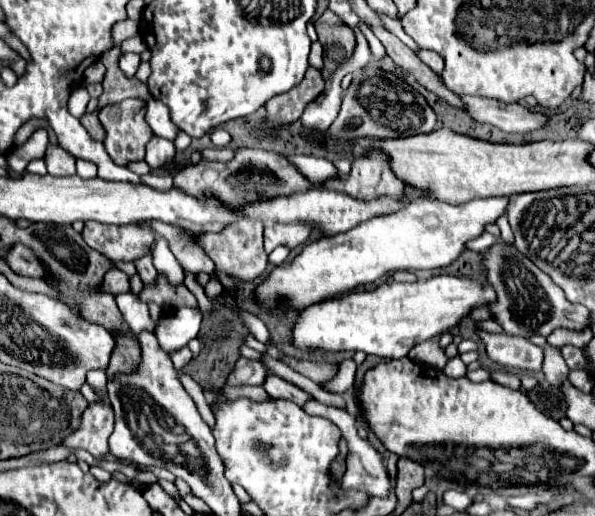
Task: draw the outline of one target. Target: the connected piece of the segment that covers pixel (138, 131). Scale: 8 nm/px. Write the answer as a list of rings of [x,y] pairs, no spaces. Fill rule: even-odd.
[[[129,98],[109,104],[99,112],[99,120],[107,130],[105,150],[115,164],[127,166],[145,158],[145,144],[153,136],[145,122],[145,102]]]

